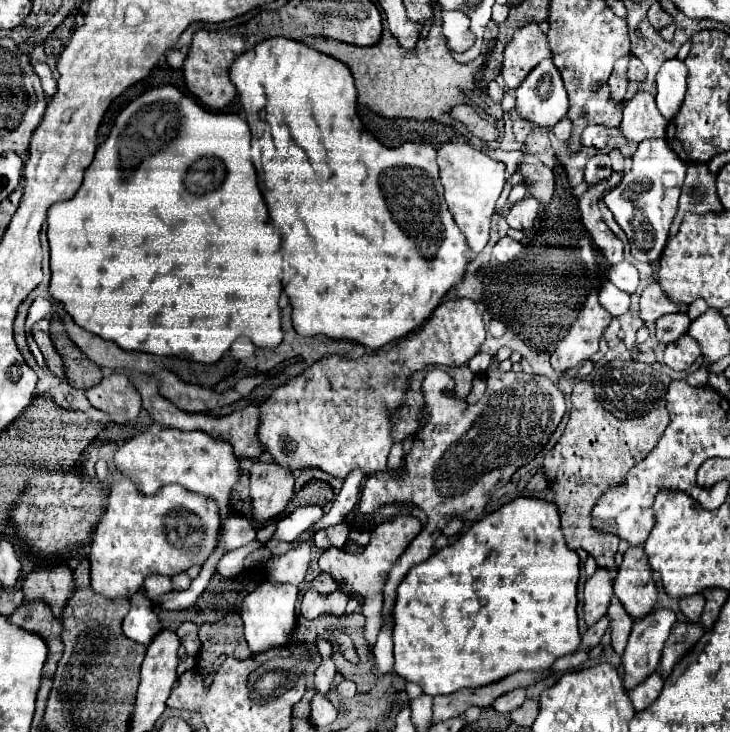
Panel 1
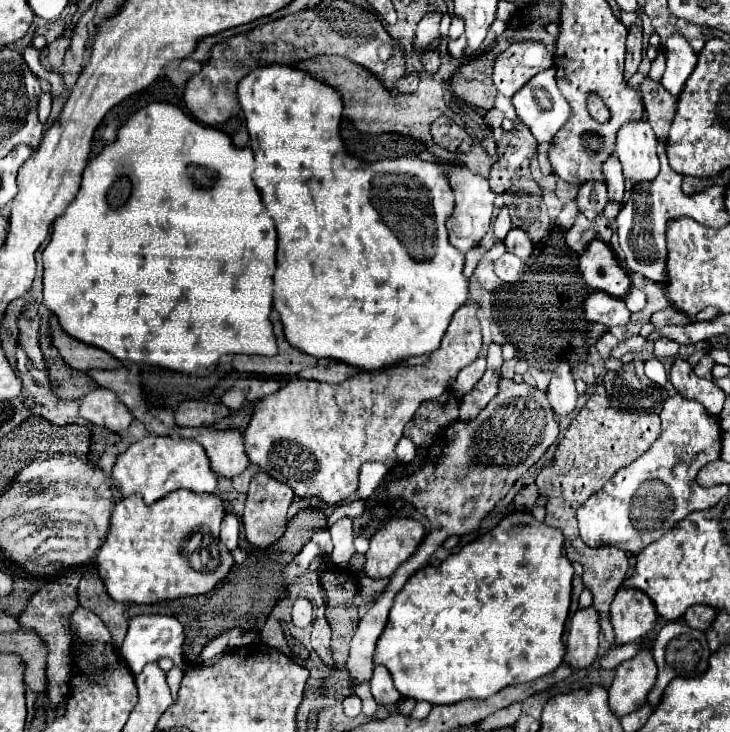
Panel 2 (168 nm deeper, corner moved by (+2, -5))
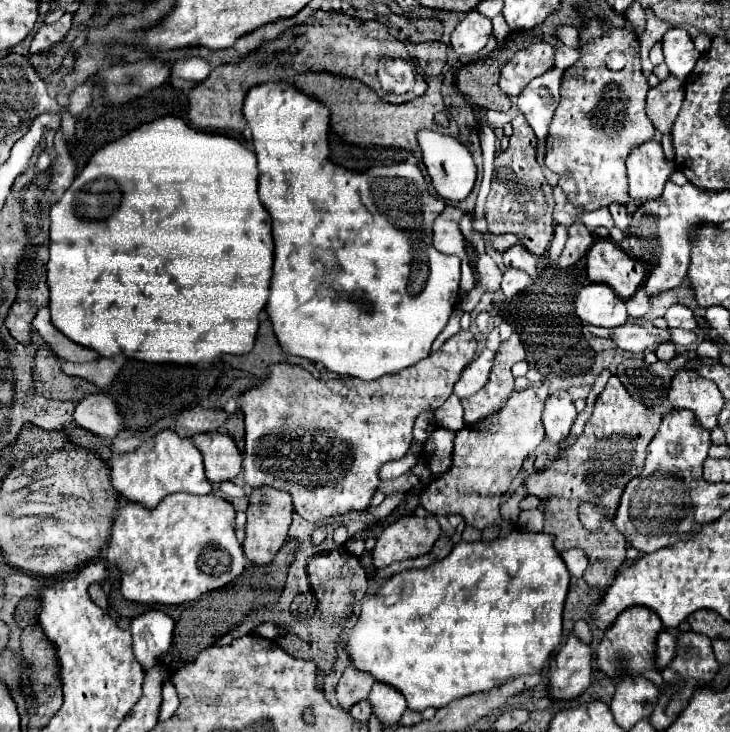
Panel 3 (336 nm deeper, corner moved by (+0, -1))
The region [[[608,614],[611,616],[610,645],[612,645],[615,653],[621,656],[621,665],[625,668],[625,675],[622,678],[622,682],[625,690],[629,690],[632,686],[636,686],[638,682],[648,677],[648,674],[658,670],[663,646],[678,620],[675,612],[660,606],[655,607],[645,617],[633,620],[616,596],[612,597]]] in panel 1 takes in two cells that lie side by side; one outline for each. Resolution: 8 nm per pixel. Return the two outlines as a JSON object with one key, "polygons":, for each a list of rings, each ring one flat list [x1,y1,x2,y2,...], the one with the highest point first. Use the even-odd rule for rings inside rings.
{"polygons":[[[616,596,612,597,608,614,611,616,610,645,612,645,612,649,614,649,615,653,622,656,626,649,634,620,632,619,631,615,627,613,625,607,623,607]],[[657,606,650,613,647,613,645,617,634,620,626,649,621,656,621,665,625,668,625,675,622,678,625,690,636,686,638,682,648,677,648,674,658,670,665,641,667,641,669,634,674,629,676,622,678,622,675,615,675,612,671,611,671,609]]]}

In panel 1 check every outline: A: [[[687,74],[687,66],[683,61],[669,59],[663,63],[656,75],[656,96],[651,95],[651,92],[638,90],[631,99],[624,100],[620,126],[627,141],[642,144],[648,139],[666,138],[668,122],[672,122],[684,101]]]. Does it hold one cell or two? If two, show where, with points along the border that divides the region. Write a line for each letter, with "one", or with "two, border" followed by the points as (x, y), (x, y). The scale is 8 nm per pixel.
A: two, border (656, 96), (655, 104), (659, 112), (668, 121)

